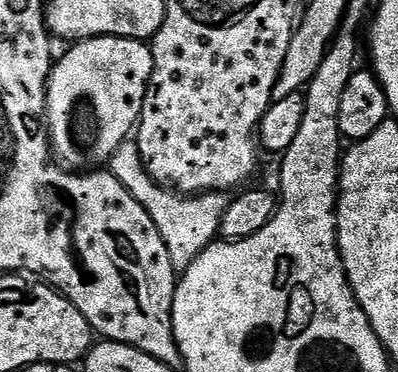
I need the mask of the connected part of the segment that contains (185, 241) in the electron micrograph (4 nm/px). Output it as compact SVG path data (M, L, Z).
M130 142L123 144L122 150L112 157L108 170L126 187L128 194L148 210L148 218L156 222L156 230L160 230L160 238L164 238L164 246L168 246L168 258L172 258L175 273L186 272L199 254L219 239L228 205L223 193L179 194L162 187L150 177L140 158L140 150Z

